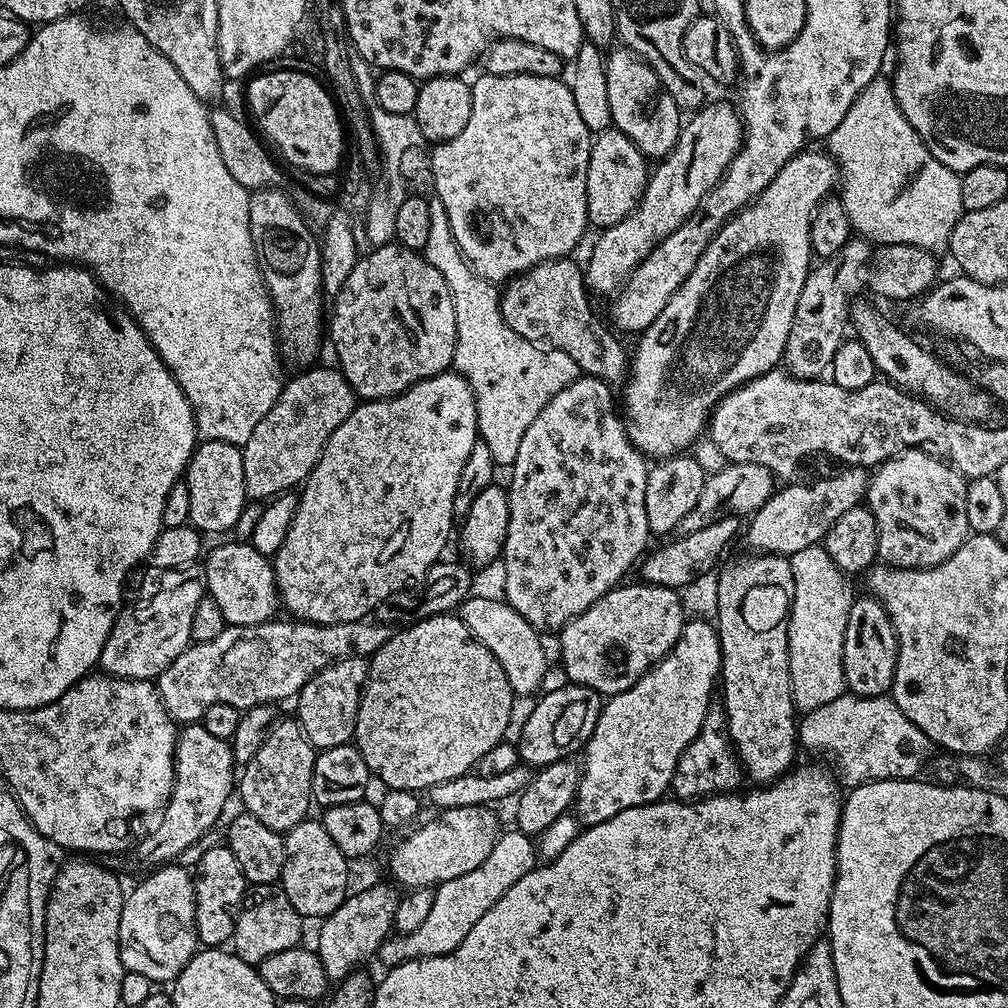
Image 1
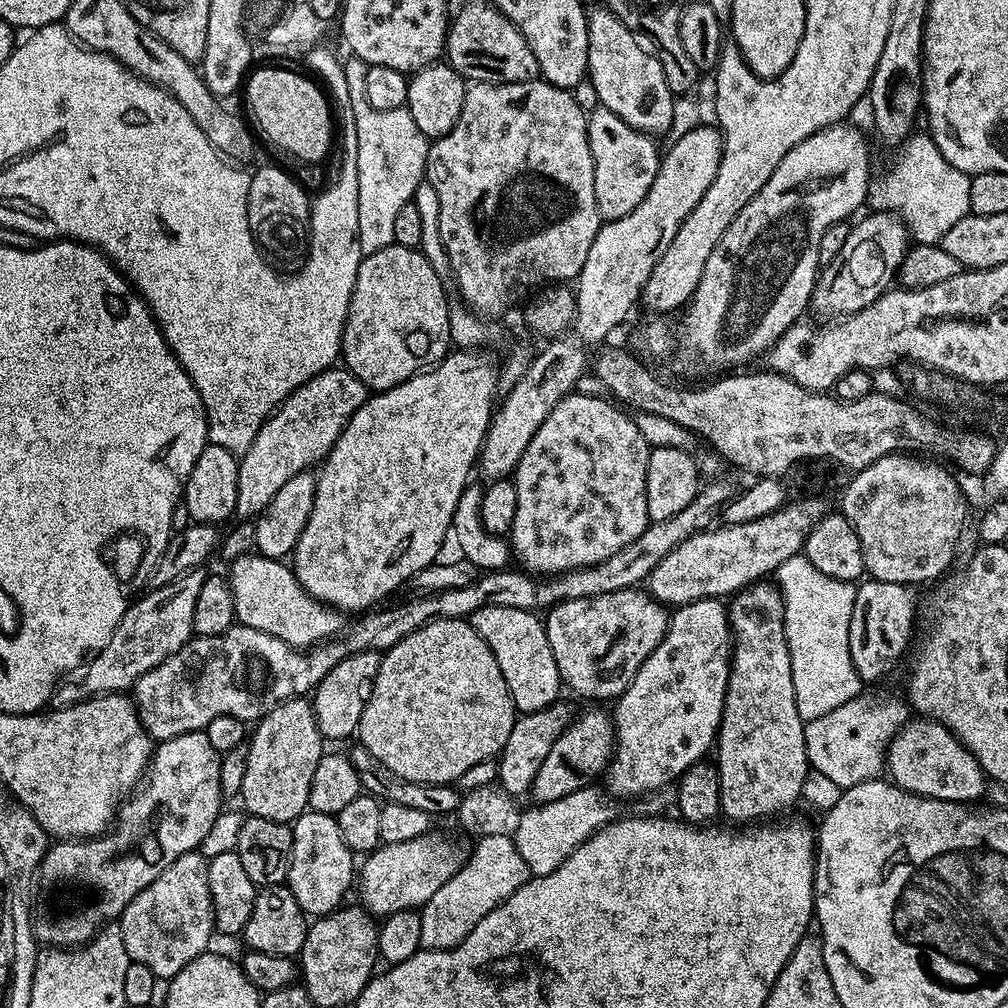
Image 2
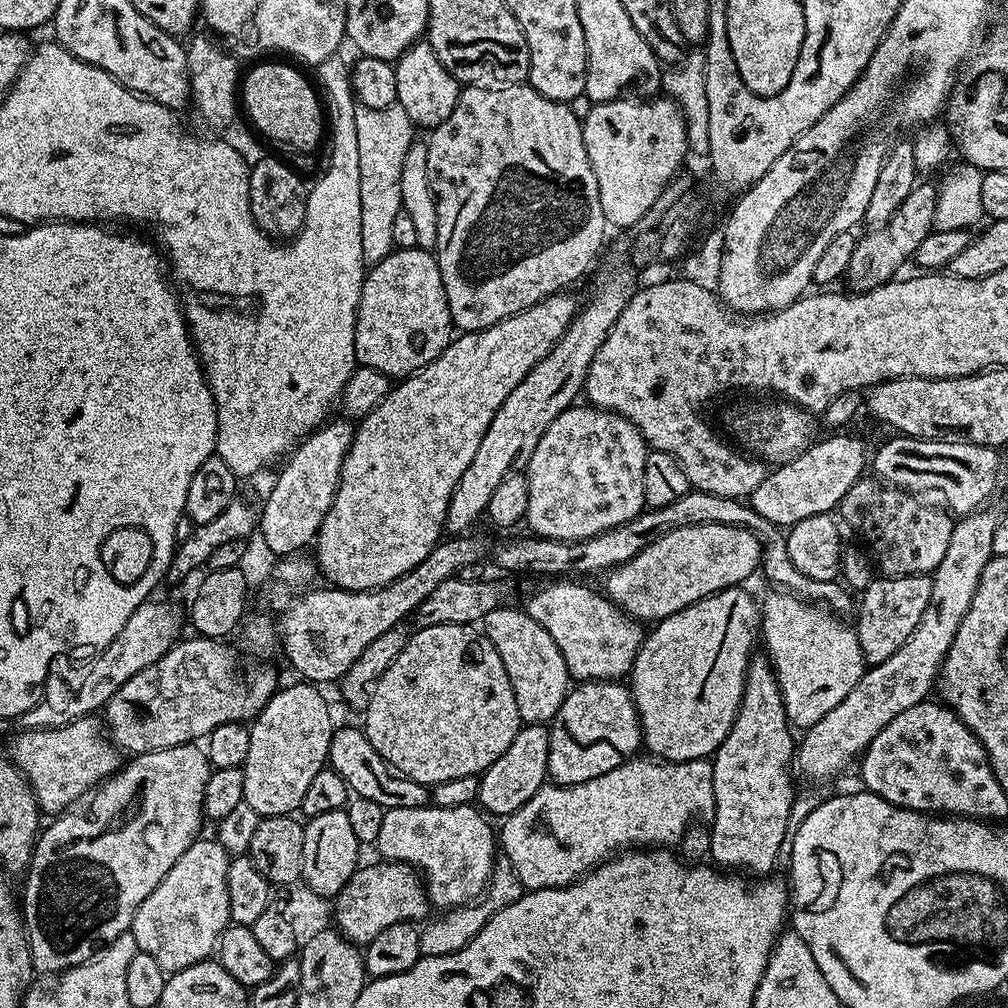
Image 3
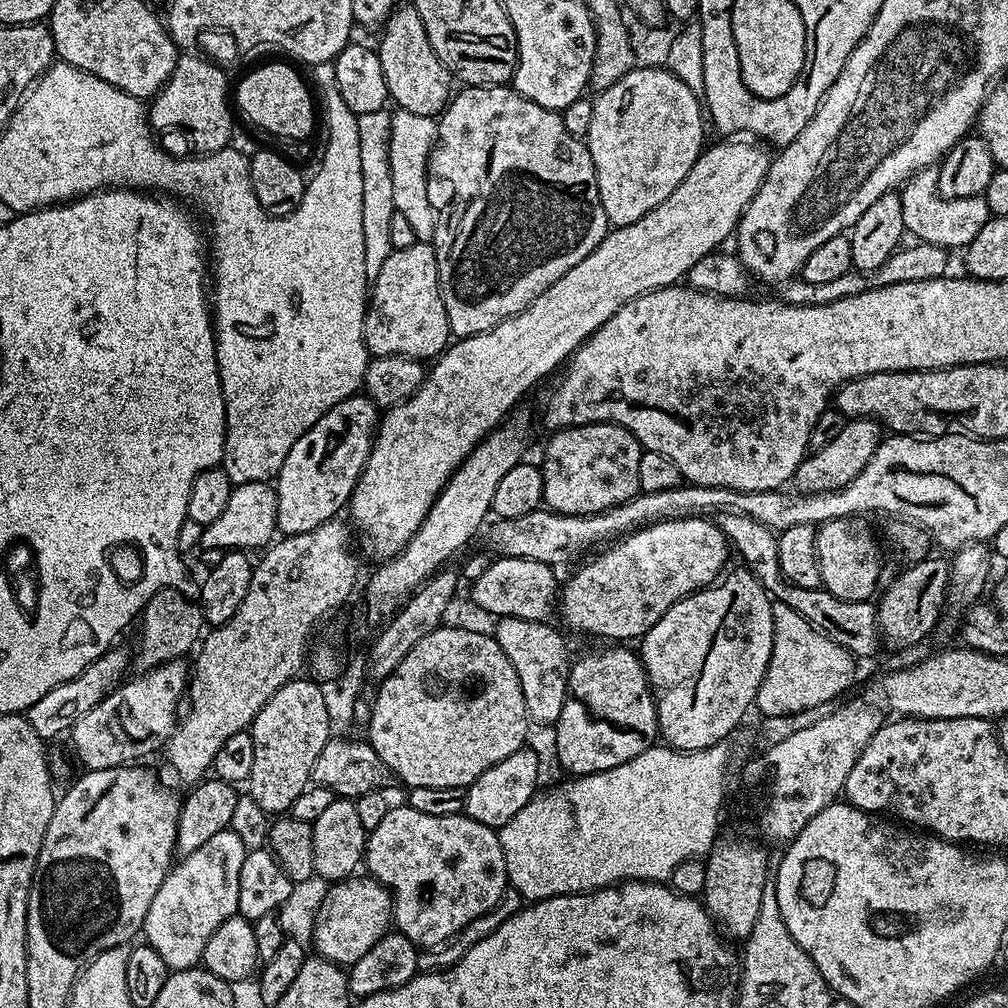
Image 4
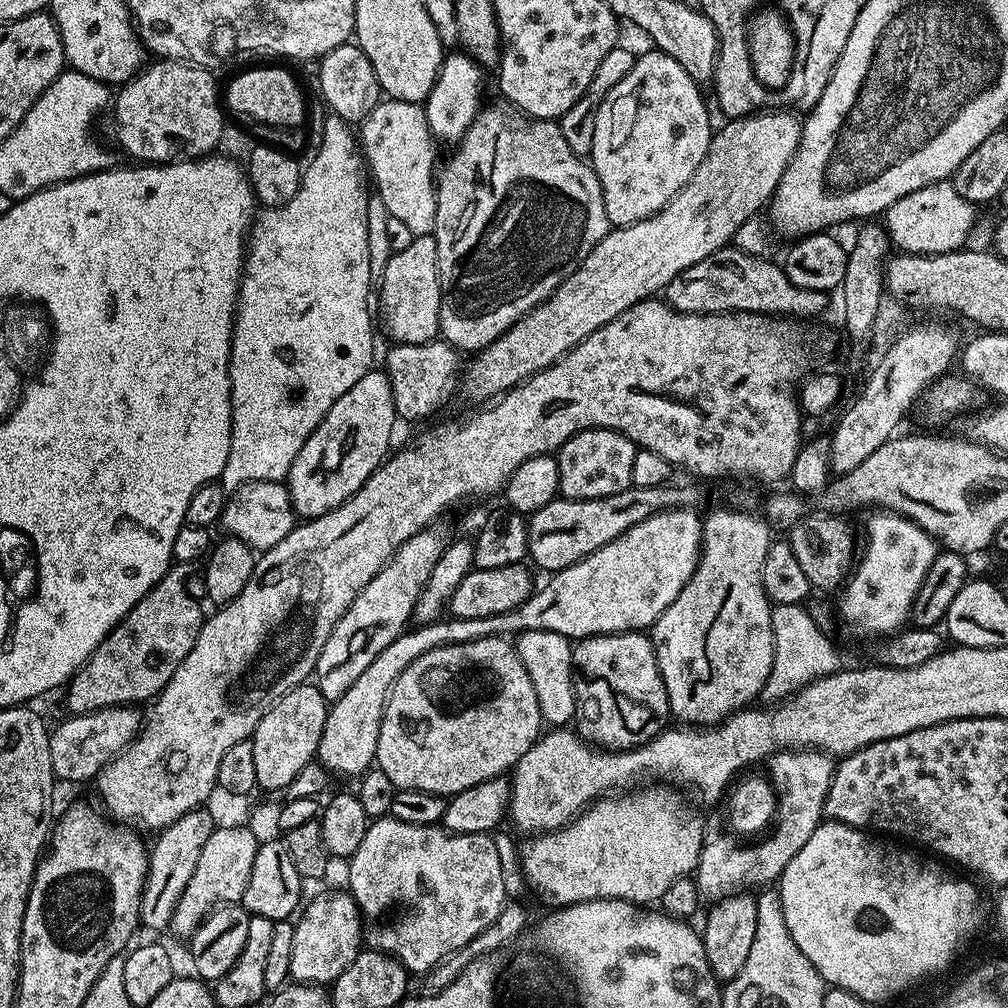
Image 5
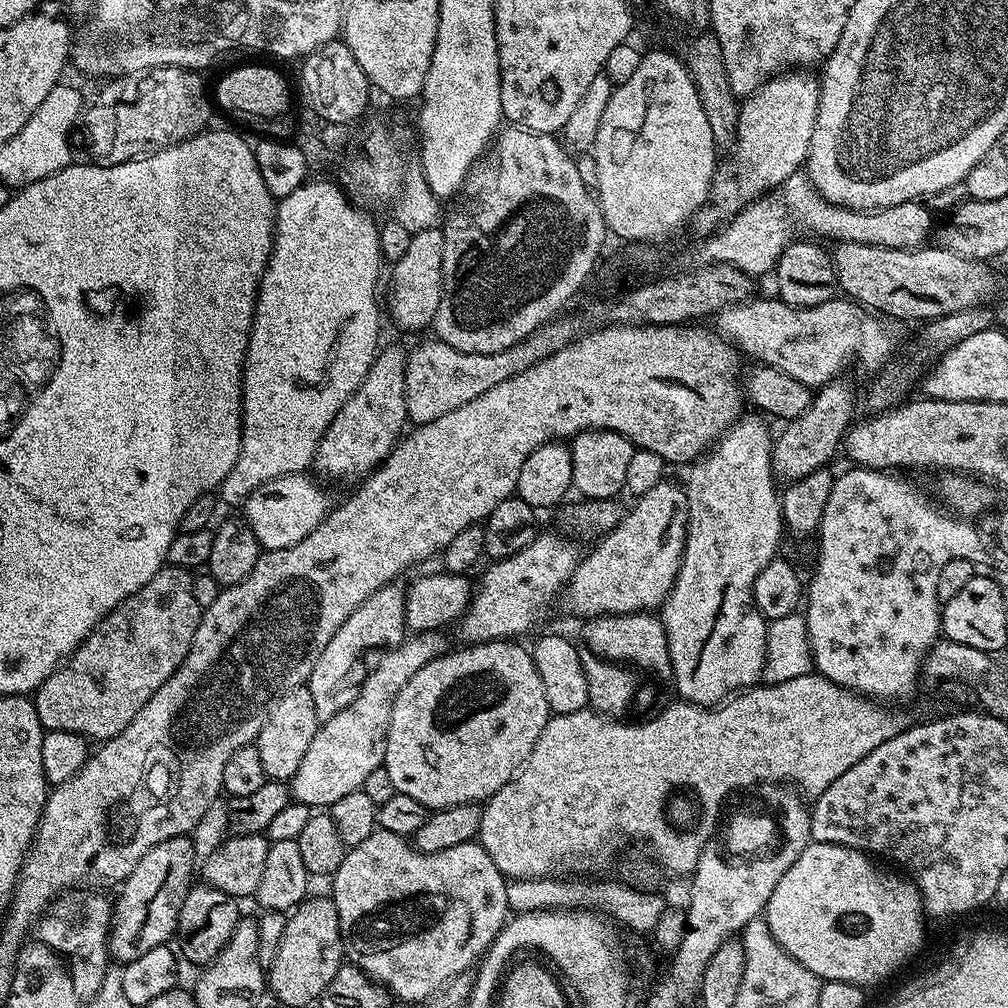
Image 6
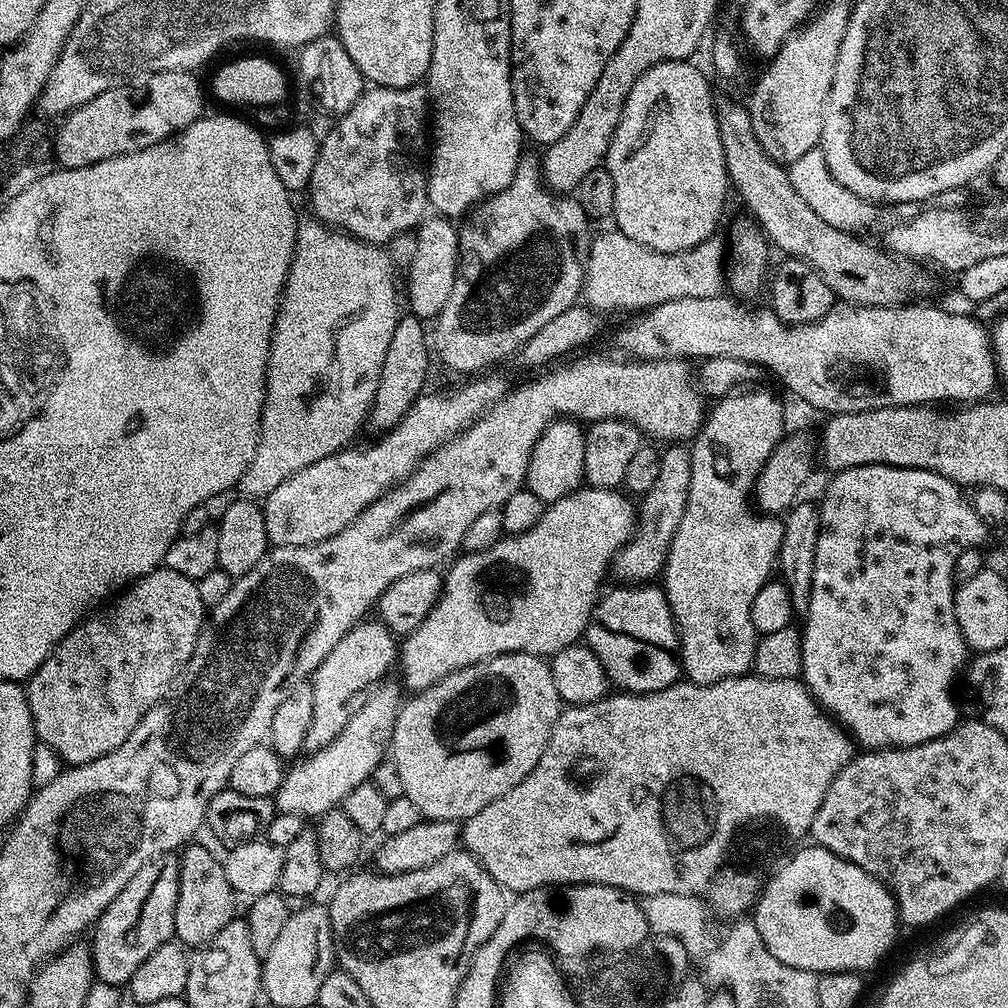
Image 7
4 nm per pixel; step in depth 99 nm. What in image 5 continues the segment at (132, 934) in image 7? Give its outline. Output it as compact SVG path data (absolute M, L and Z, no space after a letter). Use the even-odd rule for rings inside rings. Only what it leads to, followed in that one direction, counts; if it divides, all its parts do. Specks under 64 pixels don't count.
M203 807L195 808L192 812L182 814L182 818L178 818L170 826L159 829L156 845L151 845L148 856L148 877L144 883L144 893L140 896L140 922L146 929L153 928L154 931L160 932L169 927L172 922L172 915L178 906L178 898L182 898L182 890L186 890L186 886L190 882L190 878L194 878L194 866L198 866L198 858L202 854L202 846L206 846L206 842L210 838L210 834L215 832L217 825L212 821L211 815Z

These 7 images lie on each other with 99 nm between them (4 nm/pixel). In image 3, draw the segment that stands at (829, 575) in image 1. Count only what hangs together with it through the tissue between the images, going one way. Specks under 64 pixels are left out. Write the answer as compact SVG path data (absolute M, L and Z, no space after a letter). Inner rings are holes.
M772 590L764 604L762 600L759 631L762 644L768 647L766 655L776 671L786 718L793 729L807 730L822 722L858 686L866 670L855 627L791 592Z

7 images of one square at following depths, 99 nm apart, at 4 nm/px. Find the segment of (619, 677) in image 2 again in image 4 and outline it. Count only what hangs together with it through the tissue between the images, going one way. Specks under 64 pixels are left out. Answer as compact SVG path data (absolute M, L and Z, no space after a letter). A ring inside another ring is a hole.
M502 556L493 559L493 564L472 584L472 600L492 618L513 616L527 620L547 621L554 612L558 600L558 584L552 577L553 565L534 562L526 558Z

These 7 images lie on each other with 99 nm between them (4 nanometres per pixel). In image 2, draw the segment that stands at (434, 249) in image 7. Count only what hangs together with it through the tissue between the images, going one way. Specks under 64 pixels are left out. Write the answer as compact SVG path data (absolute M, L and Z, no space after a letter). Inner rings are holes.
M393 243L361 259L354 294L340 343L343 367L373 393L385 392L437 364L448 355L452 339L448 325L450 299L444 293L445 281L434 274L434 266L415 248Z

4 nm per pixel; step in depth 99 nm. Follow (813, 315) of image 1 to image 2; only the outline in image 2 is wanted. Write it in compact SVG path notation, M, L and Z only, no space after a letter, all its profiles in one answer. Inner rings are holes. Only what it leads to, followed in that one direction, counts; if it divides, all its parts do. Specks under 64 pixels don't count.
M872 210L869 213L869 216L861 215L855 221L857 224L849 227L842 250L817 275L810 305L813 313L828 316L824 318L852 316L889 291L891 280L899 273L900 263L910 247L908 227L894 212Z

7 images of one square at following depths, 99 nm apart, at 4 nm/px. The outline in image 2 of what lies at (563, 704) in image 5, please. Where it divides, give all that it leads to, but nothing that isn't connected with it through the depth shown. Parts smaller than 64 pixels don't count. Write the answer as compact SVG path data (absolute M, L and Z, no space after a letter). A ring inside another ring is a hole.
M482 606L482 610L474 610L470 618L472 629L490 646L494 658L498 662L498 670L502 670L502 678L506 678L506 686L510 690L512 705L517 713L537 712L557 703L559 692L562 692L562 681L558 674L558 662L554 662L554 650L550 650L550 638L546 638L544 620L536 612L518 610L514 606Z

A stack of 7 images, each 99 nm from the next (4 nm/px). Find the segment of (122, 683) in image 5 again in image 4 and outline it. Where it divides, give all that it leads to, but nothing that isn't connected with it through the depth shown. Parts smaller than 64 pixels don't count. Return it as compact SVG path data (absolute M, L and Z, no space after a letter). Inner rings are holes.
M157 588L155 594L149 597L138 617L139 624L140 633L136 636L134 664L137 664L137 669L140 670L156 668L160 664L169 664L172 660L187 657L187 652L193 651L194 645L201 639L206 628L199 603L186 599L178 590L170 588Z

